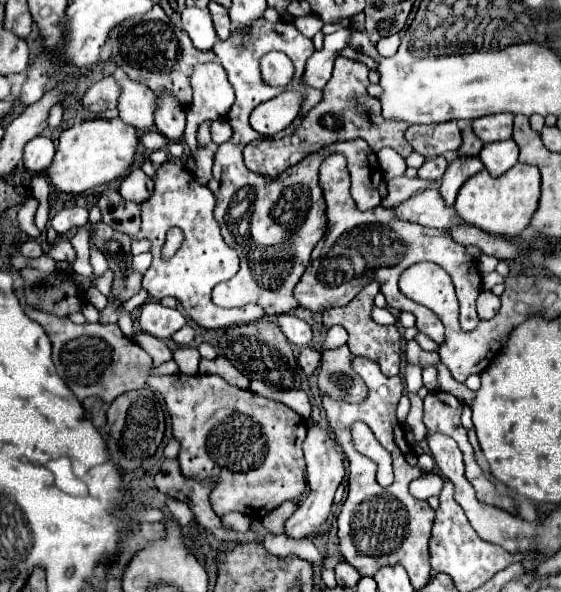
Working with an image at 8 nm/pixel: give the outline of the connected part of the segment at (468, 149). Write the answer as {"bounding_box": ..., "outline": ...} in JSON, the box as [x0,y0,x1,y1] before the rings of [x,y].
{"bounding_box":[456,126,482,156],"outline":[[[468,126],[466,130],[462,130],[462,146],[456,150],[456,156],[478,156],[482,146],[482,140],[476,138],[472,128]]]}

